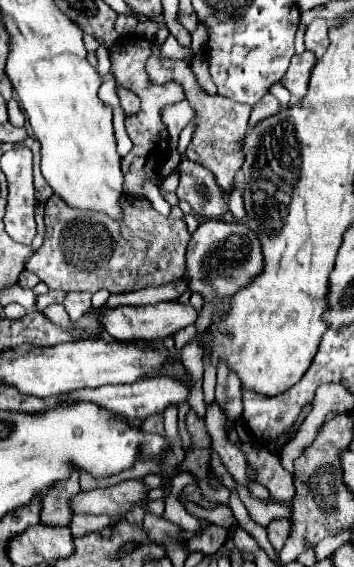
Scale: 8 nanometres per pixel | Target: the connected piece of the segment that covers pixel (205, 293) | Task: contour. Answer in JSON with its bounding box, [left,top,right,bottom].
[107,219,263,307]

